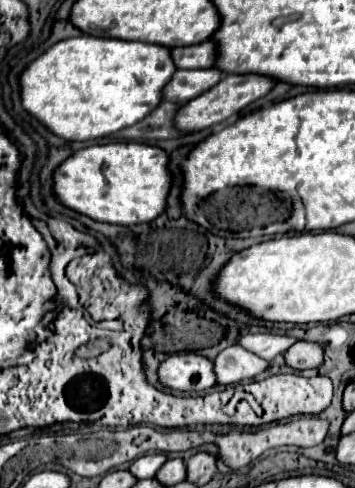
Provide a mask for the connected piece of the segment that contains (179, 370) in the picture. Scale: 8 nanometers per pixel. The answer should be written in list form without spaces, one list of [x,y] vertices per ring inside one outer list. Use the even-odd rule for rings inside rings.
[[[194,352],[168,356],[160,364],[158,376],[164,386],[180,392],[202,392],[216,384],[212,360]]]

